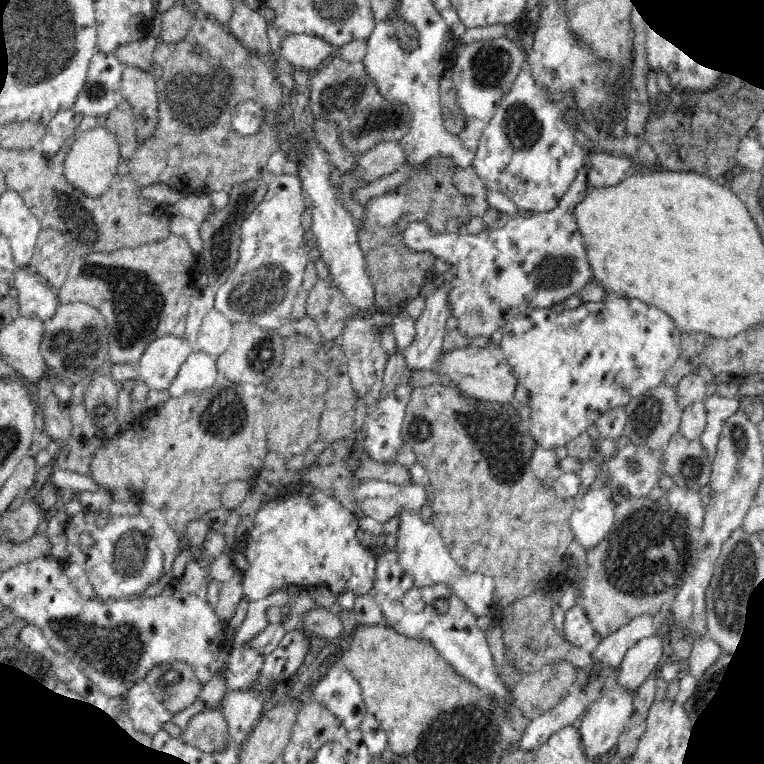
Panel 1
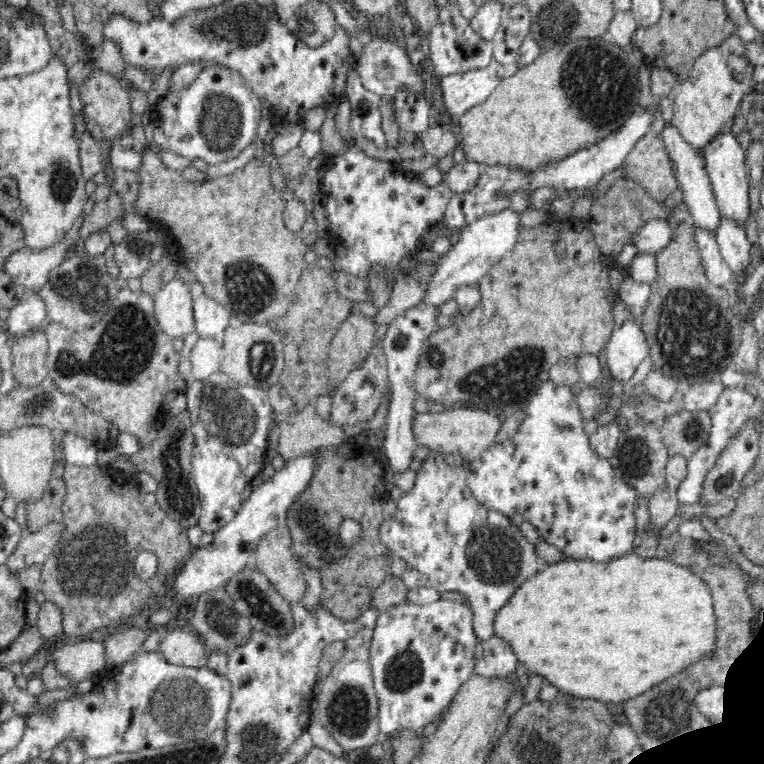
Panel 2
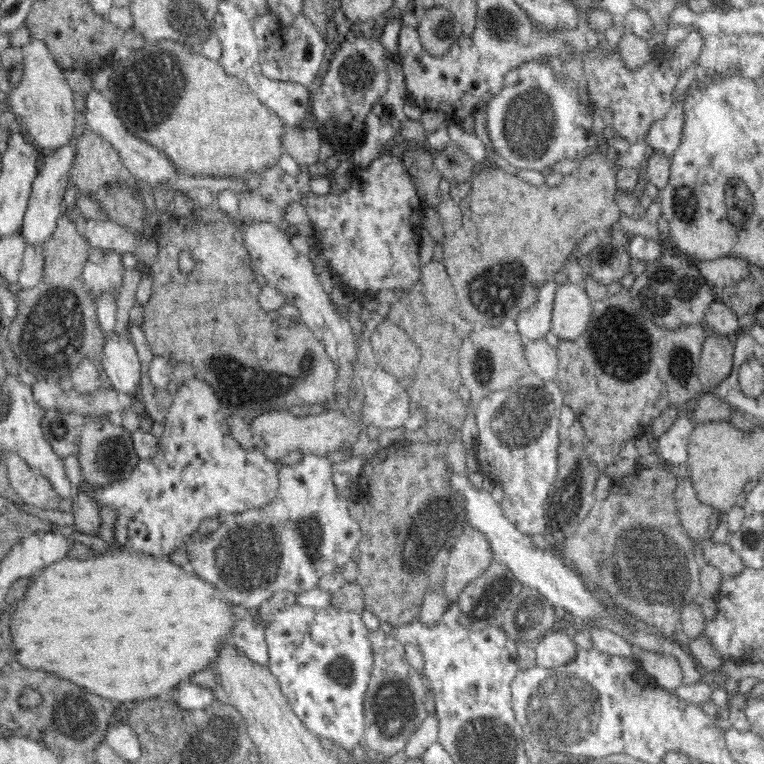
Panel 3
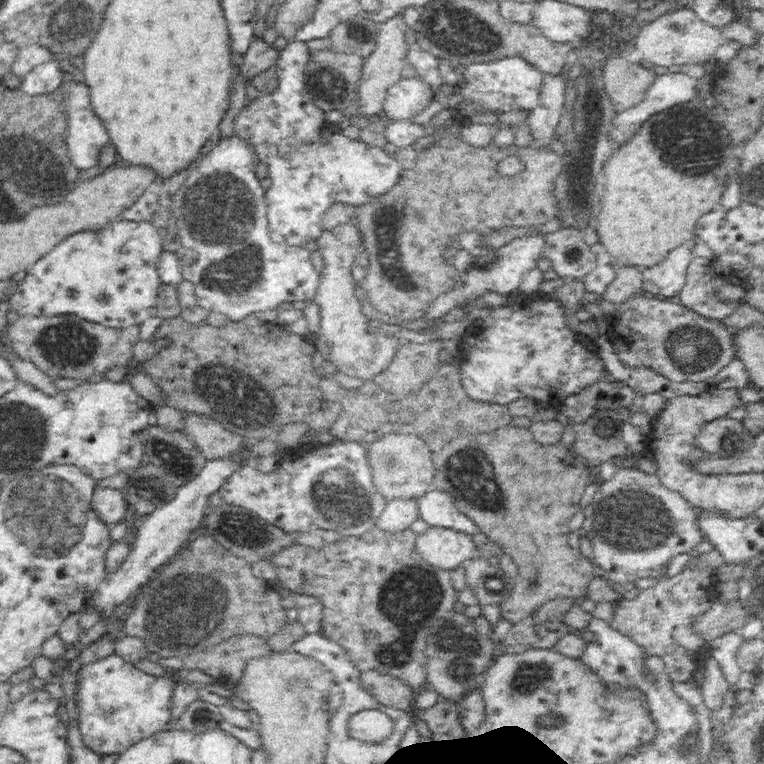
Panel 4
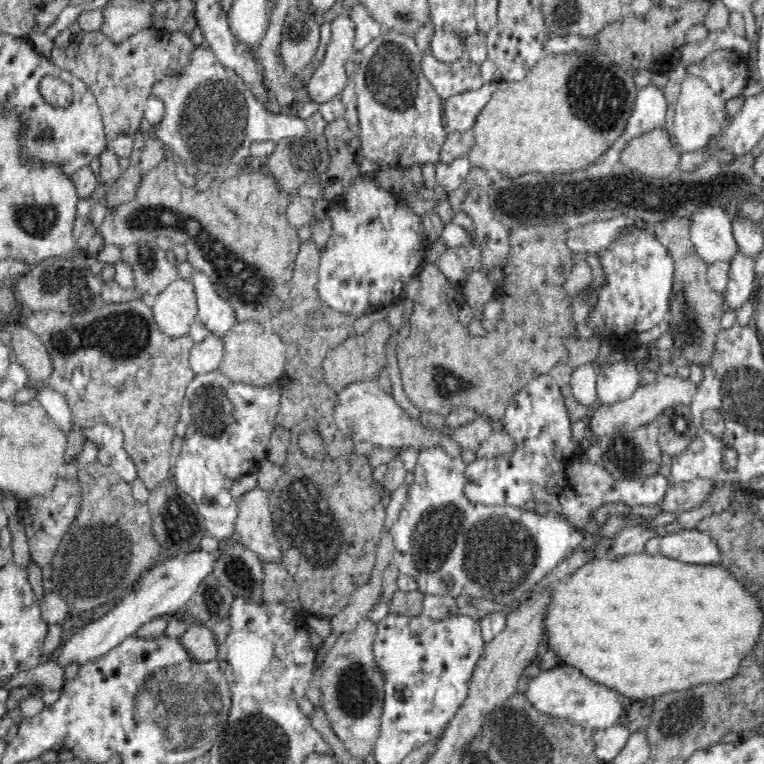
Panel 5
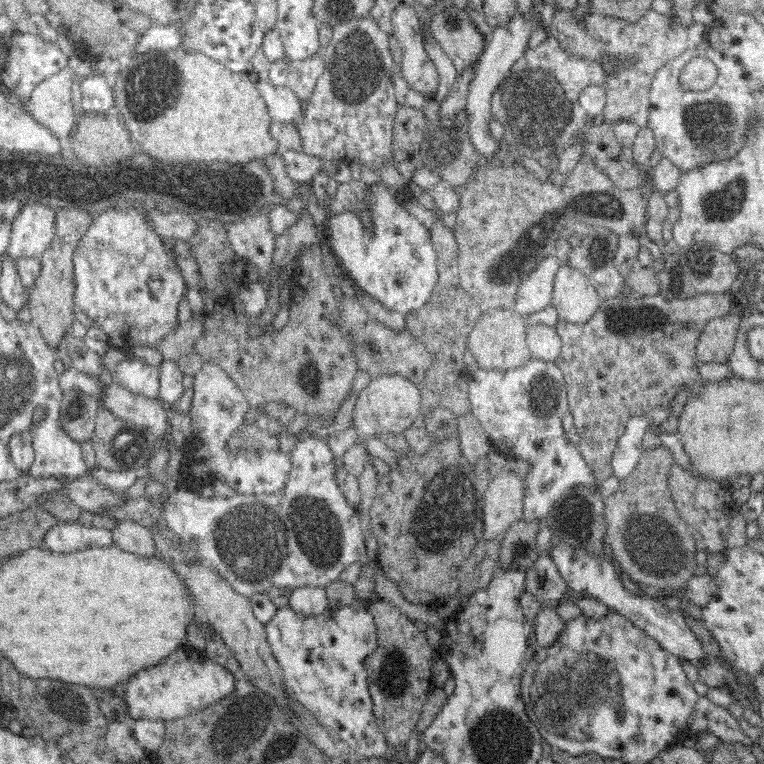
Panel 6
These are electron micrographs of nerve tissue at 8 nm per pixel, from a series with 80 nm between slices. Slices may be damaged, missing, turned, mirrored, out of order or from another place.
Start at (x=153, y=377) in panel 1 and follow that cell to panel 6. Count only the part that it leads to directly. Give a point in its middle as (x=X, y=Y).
(x=575, y=300)

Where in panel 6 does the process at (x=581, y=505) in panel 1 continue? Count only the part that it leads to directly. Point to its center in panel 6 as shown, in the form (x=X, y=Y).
(x=140, y=378)

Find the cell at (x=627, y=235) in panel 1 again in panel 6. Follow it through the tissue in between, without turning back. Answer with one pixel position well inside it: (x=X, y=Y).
(x=93, y=618)

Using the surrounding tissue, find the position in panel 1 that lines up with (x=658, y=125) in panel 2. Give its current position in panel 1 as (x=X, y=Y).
(x=529, y=730)

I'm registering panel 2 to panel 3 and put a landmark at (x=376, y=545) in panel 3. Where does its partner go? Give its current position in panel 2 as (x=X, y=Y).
(x=367, y=543)

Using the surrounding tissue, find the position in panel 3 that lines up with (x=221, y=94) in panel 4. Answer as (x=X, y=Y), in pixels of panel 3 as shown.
(x=131, y=561)

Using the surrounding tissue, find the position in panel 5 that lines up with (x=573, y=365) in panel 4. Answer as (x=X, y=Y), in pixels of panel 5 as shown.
(x=366, y=191)

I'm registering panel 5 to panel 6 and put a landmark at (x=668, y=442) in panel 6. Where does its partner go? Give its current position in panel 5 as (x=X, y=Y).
(x=83, y=456)

